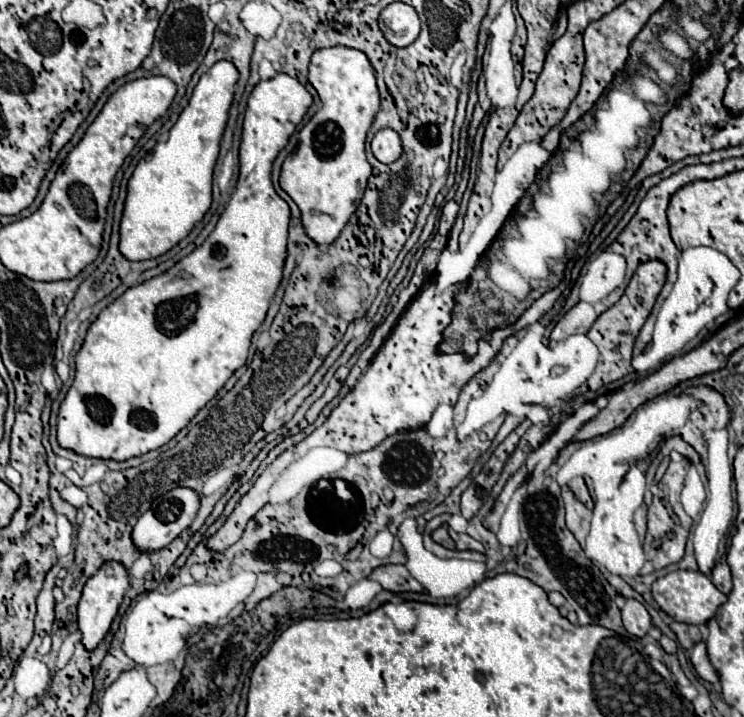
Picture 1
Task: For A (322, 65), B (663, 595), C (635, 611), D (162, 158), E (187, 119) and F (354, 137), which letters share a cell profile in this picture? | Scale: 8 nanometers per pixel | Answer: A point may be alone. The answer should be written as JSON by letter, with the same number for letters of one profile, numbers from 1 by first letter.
{"A":1,"B":2,"C":3,"D":4,"E":4,"F":1}

